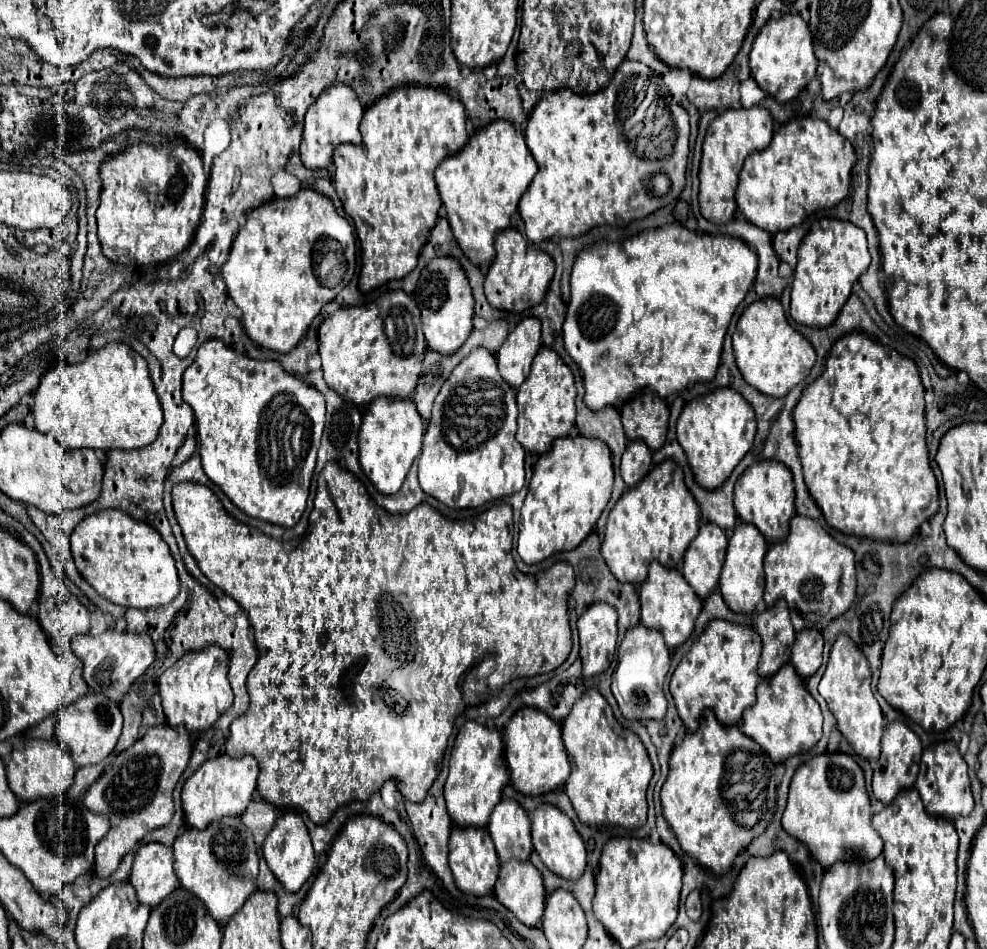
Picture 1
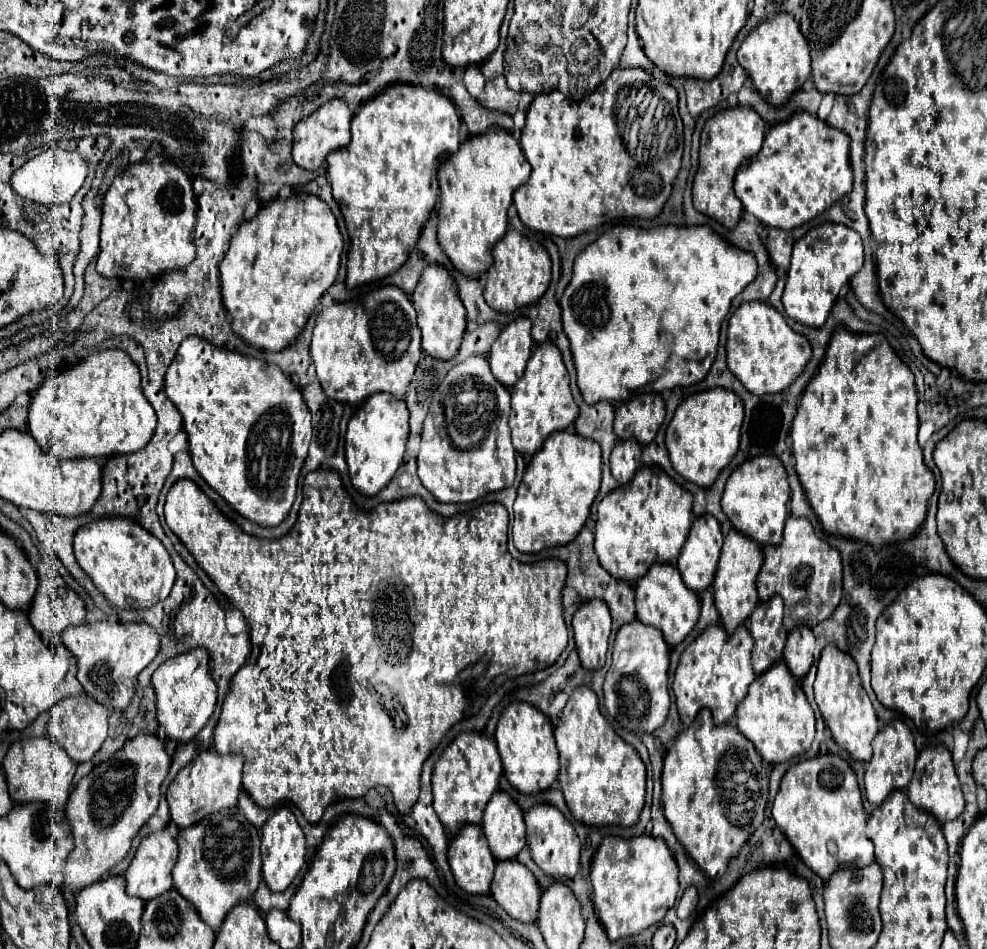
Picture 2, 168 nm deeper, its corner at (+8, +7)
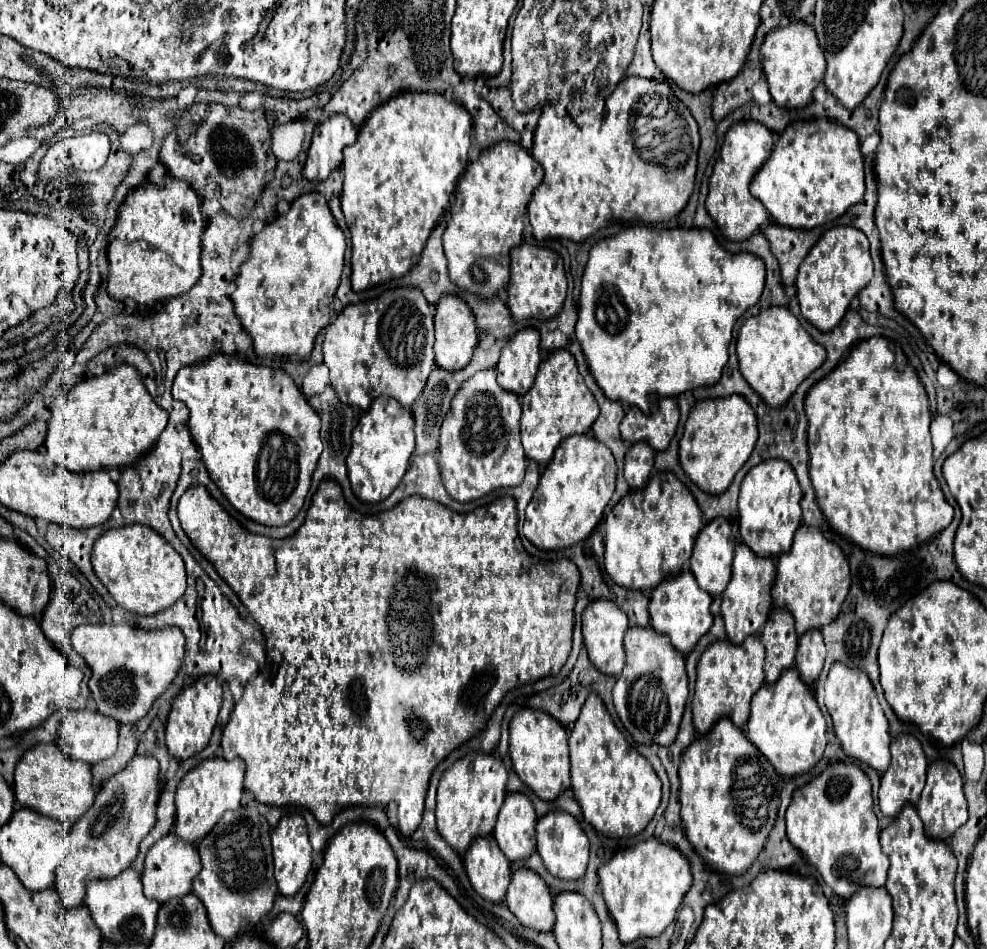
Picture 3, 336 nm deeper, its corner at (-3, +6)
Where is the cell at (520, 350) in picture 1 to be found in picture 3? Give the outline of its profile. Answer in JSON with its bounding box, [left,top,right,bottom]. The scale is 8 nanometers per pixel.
[498,328,540,396]

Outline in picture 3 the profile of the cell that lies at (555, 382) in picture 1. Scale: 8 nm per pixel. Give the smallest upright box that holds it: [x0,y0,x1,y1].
[522,350,598,464]

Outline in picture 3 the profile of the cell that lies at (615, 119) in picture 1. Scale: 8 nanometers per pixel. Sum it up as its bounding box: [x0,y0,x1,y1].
[528,76,700,242]

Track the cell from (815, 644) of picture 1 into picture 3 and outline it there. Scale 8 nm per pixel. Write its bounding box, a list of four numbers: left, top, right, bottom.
[796,630,824,684]

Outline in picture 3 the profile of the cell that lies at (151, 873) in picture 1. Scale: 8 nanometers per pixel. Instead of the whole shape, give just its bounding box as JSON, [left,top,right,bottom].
[142,832,200,902]

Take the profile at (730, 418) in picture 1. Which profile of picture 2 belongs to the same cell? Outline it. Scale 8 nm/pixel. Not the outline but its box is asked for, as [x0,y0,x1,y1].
[667,389,743,487]

